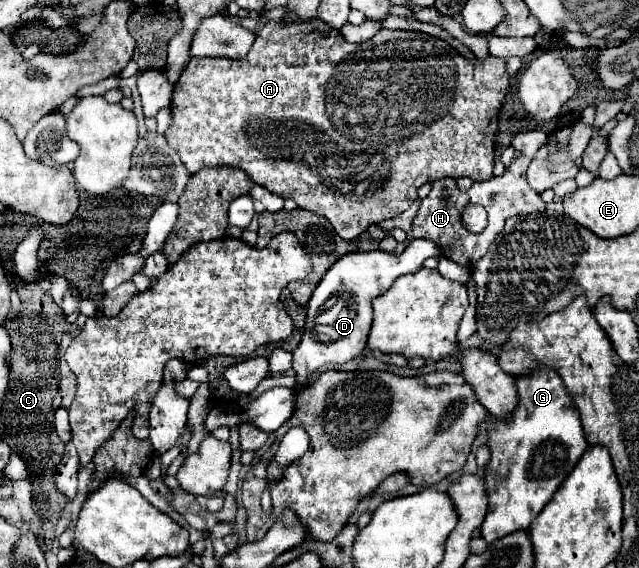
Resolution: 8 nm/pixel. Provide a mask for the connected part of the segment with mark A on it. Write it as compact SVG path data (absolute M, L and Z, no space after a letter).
M269 20L257 32L257 38L249 50L249 54L241 60L229 58L191 58L185 70L181 72L179 84L175 84L173 100L171 100L171 116L173 122L165 132L165 140L169 146L179 154L183 166L195 174L203 168L217 168L217 166L231 166L241 168L249 178L265 186L269 192L281 198L293 198L299 208L309 210L313 214L325 216L337 234L343 240L355 240L363 234L371 224L379 224L385 218L395 218L411 202L415 202L415 190L419 190L425 182L435 182L441 178L461 178L469 176L475 182L489 180L493 176L493 162L495 162L495 136L499 132L499 110L503 98L509 90L509 74L505 70L503 58L485 58L485 60L467 60L447 42L421 34L421 32L403 32L403 30L387 30L381 28L373 38L361 44L349 44L339 30L327 26L321 20L307 20L307 22L277 22Z

